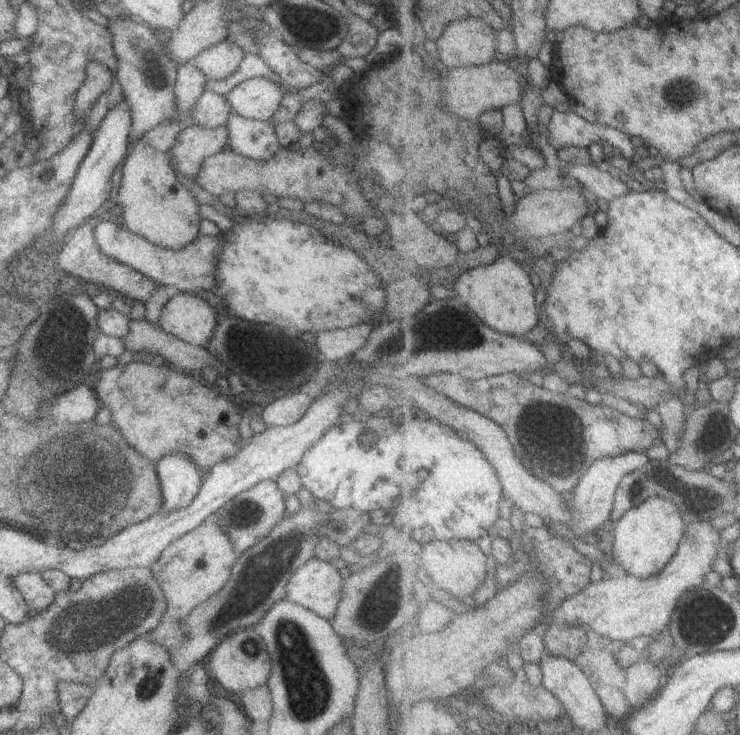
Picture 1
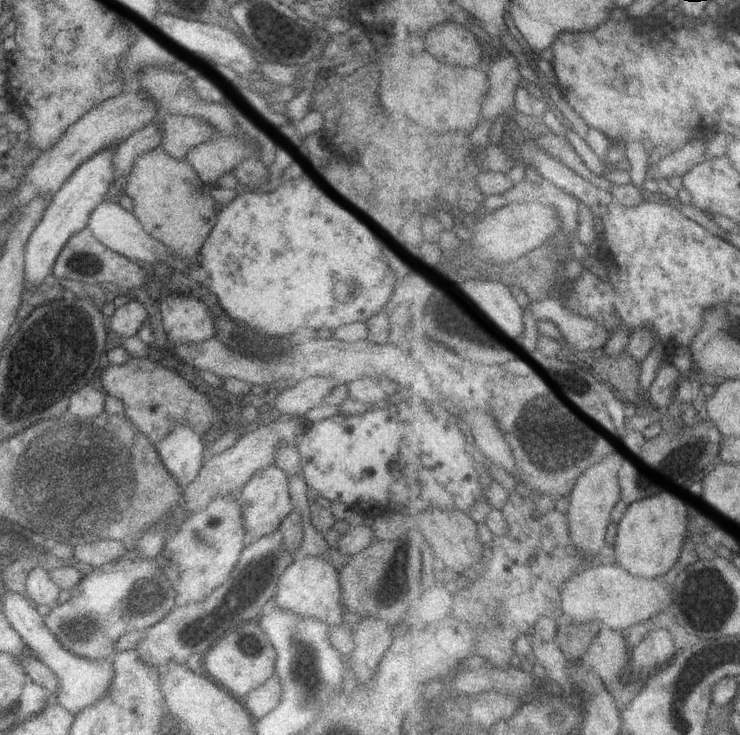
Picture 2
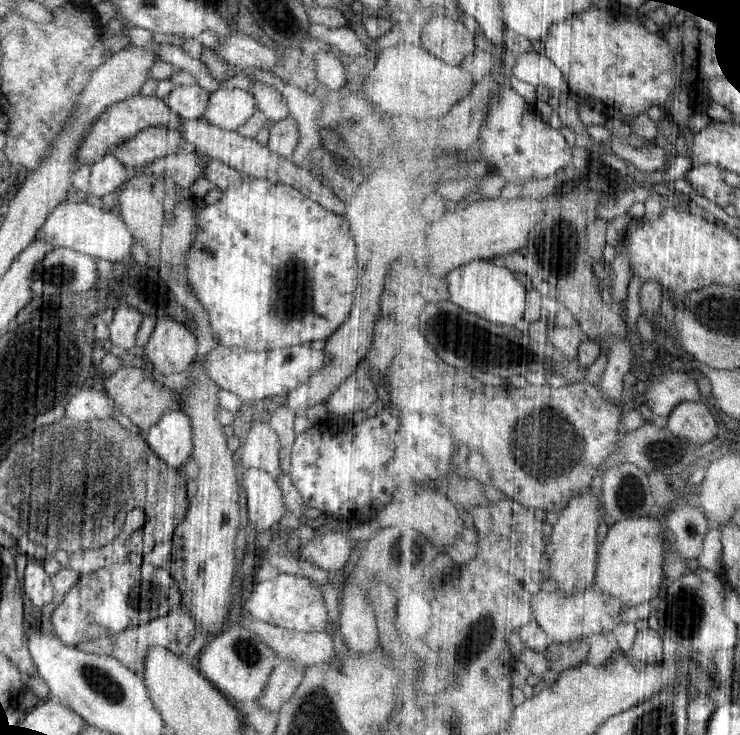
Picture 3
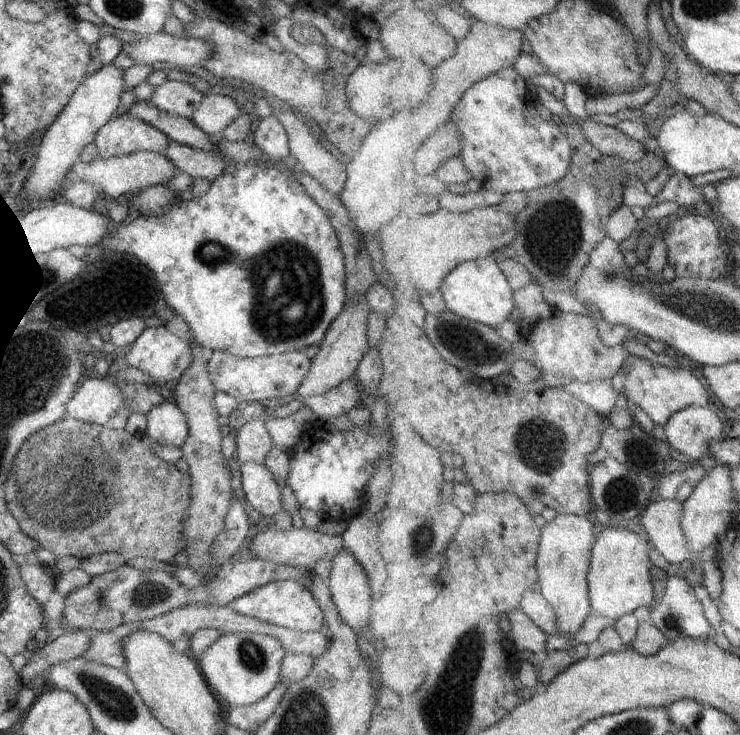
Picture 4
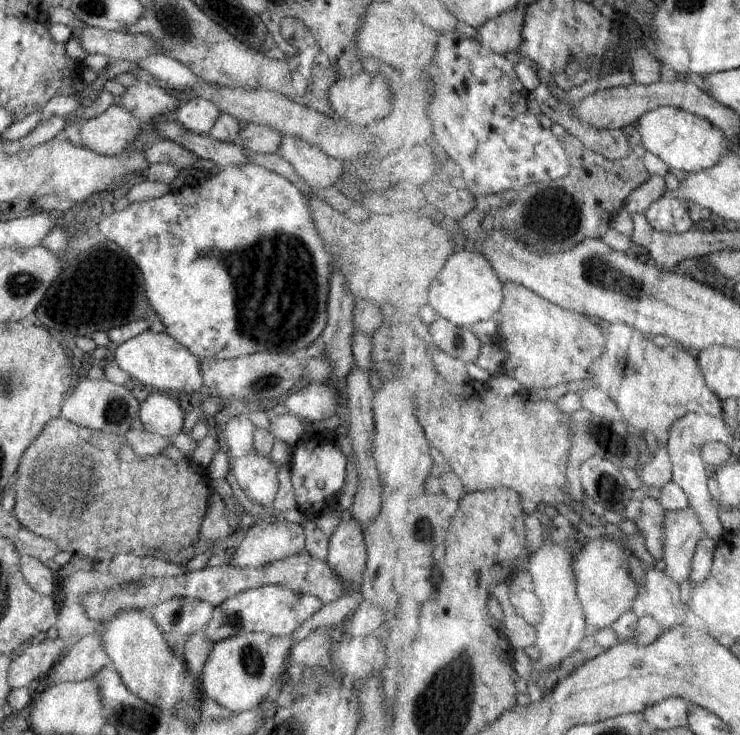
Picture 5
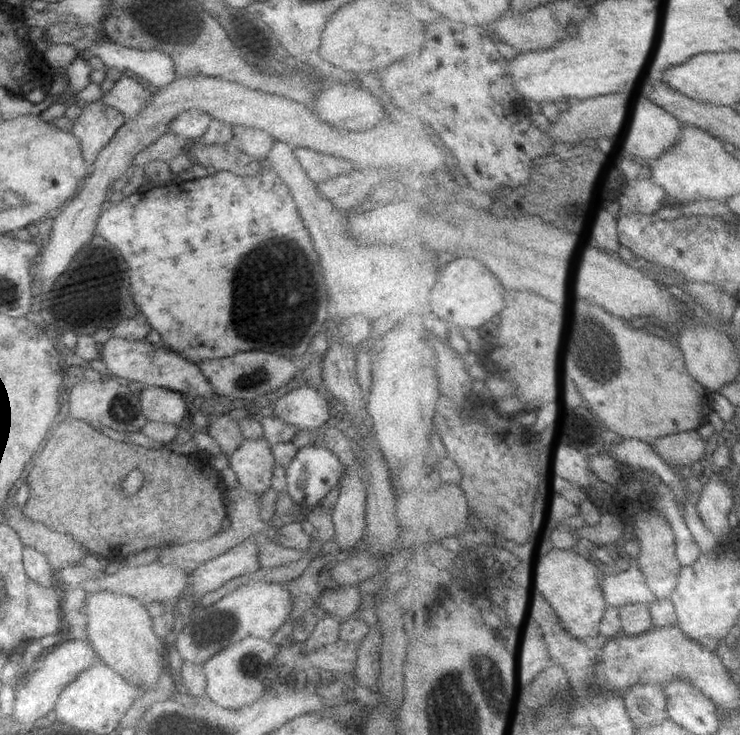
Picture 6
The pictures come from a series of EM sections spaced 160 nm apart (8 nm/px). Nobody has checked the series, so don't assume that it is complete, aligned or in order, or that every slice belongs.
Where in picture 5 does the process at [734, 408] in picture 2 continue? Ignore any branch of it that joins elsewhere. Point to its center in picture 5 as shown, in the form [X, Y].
[730, 373]

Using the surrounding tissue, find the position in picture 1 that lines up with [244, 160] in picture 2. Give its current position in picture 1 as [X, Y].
[232, 174]

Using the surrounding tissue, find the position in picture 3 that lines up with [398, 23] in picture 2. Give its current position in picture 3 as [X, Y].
[403, 16]

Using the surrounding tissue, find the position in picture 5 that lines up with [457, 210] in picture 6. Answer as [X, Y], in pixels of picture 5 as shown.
[446, 207]

